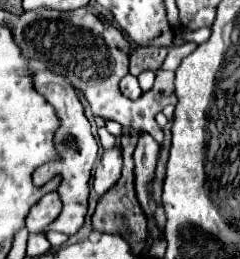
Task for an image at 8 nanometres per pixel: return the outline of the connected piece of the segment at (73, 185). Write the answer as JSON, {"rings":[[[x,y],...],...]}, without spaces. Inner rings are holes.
{"rings":[[[35,71],[31,75],[31,79],[33,79],[35,91],[41,93],[47,99],[47,103],[51,103],[51,107],[55,109],[57,119],[59,119],[59,129],[55,131],[55,139],[53,139],[55,149],[57,149],[57,159],[51,163],[45,163],[33,175],[35,187],[43,187],[47,181],[51,181],[54,177],[61,177],[61,183],[55,189],[55,193],[59,195],[63,209],[61,209],[59,217],[43,229],[43,233],[59,231],[65,235],[75,235],[79,231],[79,227],[83,225],[85,215],[87,215],[89,177],[91,177],[91,169],[93,169],[98,156],[98,140],[93,137],[91,125],[83,113],[83,105],[81,105],[79,97],[75,95],[75,89],[71,87],[71,83],[67,83],[67,79],[63,79],[61,75],[55,75],[51,71]]]}

